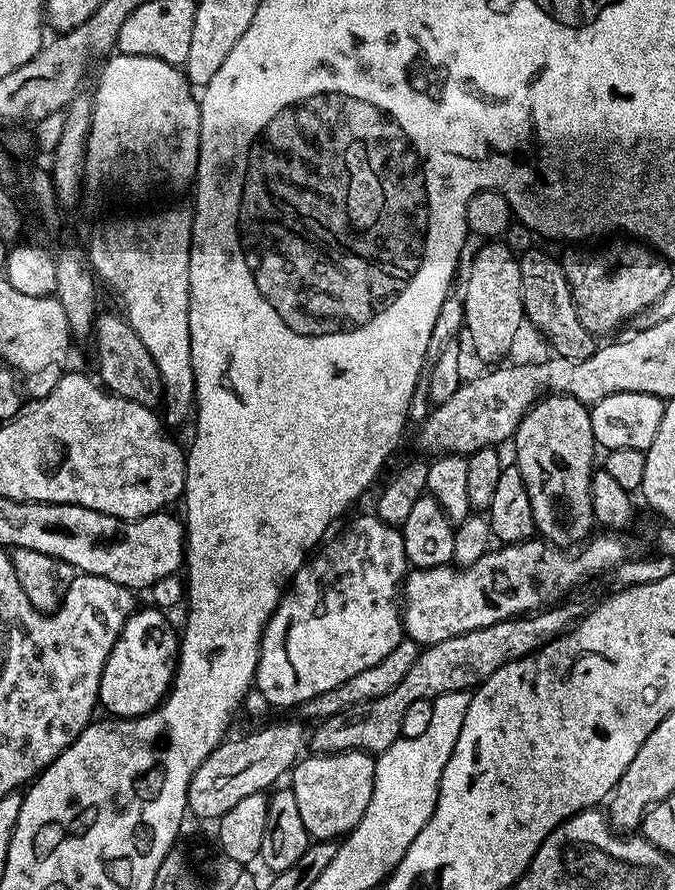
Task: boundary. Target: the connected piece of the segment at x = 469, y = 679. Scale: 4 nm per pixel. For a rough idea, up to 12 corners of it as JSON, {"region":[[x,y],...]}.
{"region":[[585,605],[545,606],[421,647],[382,698],[319,721],[311,751],[389,751],[419,700],[479,688],[563,636]]}

